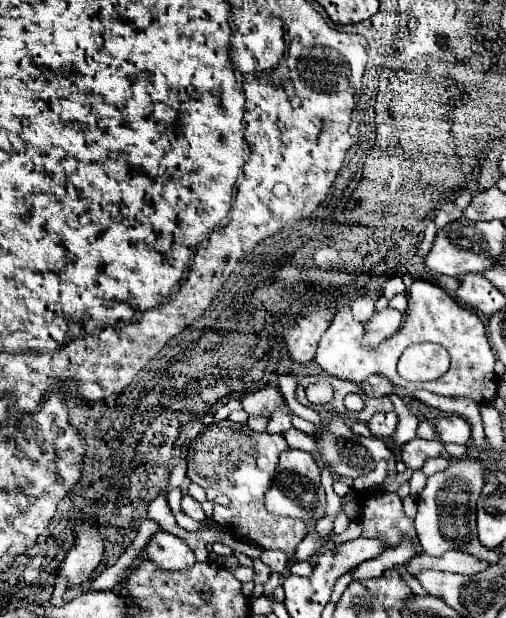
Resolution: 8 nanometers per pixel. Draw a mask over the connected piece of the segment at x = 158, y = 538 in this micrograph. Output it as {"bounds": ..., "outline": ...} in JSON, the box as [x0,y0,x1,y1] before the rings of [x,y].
{"bounds":[146,531,196,569],"outline":[[[164,531],[154,535],[146,553],[162,569],[186,569],[196,563],[194,551],[182,539],[176,539],[176,535]]]}

